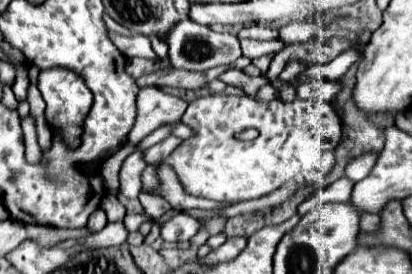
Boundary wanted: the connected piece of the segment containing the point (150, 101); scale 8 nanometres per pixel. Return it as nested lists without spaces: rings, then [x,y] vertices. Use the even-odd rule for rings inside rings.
[[[141,88],[137,96],[137,122],[129,132],[127,144],[139,144],[159,126],[177,122],[187,110],[187,102],[179,96],[167,94],[161,88]]]

